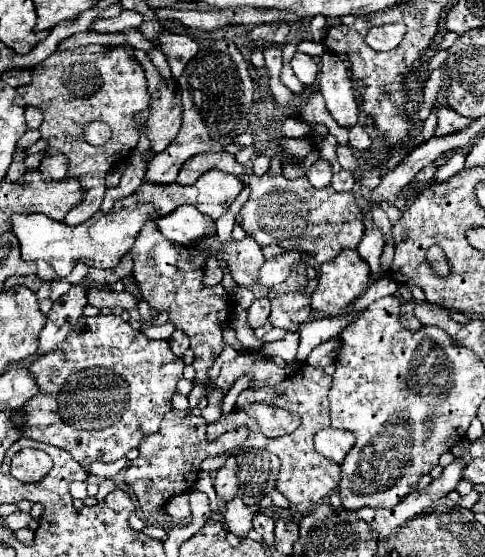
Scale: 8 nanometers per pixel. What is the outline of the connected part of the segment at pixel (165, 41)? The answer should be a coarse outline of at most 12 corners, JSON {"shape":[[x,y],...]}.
{"shape":[[164,32],[160,50],[172,76],[180,78],[186,62],[198,54],[190,36]]}

